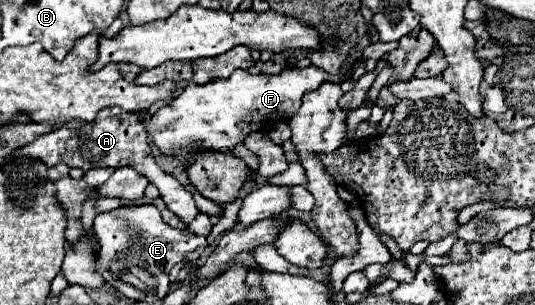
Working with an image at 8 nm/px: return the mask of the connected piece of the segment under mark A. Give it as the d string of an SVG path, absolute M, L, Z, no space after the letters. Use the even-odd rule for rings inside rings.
M106 107L104 111L96 115L92 123L82 123L82 121L64 123L62 127L54 129L52 133L42 135L34 139L32 143L20 147L18 155L40 159L42 163L46 163L46 167L52 167L62 161L68 167L80 167L82 171L88 171L94 167L114 167L116 169L124 165L132 165L136 171L140 171L140 175L144 175L150 183L154 183L160 189L160 197L164 199L166 207L172 213L176 213L186 225L192 223L194 217L198 215L198 209L194 205L190 191L156 165L150 143L148 143L148 133L144 125L140 123L140 115L128 113L122 107Z

